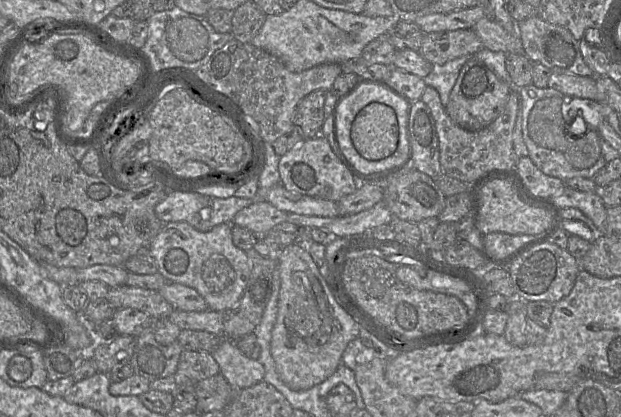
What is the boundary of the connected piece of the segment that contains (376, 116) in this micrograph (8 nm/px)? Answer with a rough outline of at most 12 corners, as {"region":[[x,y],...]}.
{"region":[[391,107],[356,111],[351,142],[366,160],[396,150],[398,120]]}

